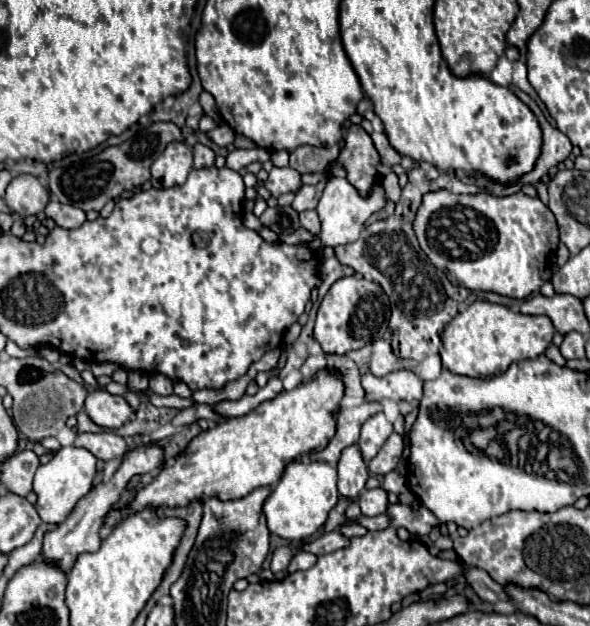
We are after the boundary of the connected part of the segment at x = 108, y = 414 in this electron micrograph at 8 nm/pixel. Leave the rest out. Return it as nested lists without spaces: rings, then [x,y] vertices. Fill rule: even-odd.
[[[91,391],[85,401],[87,415],[105,429],[119,429],[131,417],[131,407],[121,395],[111,395],[107,391]]]

